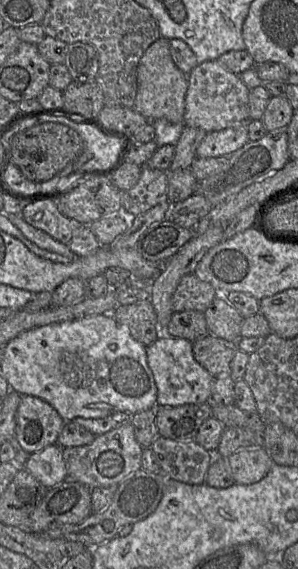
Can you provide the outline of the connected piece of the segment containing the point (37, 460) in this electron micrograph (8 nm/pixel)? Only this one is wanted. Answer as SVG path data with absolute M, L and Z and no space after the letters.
M57 444L31 453L24 469L31 473L46 488L52 488L67 479L63 448Z

